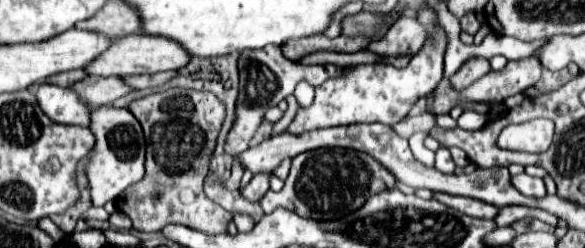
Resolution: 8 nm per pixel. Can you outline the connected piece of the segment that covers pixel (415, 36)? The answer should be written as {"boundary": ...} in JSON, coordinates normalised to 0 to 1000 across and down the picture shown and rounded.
{"boundary":[[[682,73],[662,129],[662,145],[641,177],[631,177],[624,202],[634,202],[648,226],[692,226],[713,218],[723,185],[726,129],[709,73]]]}

